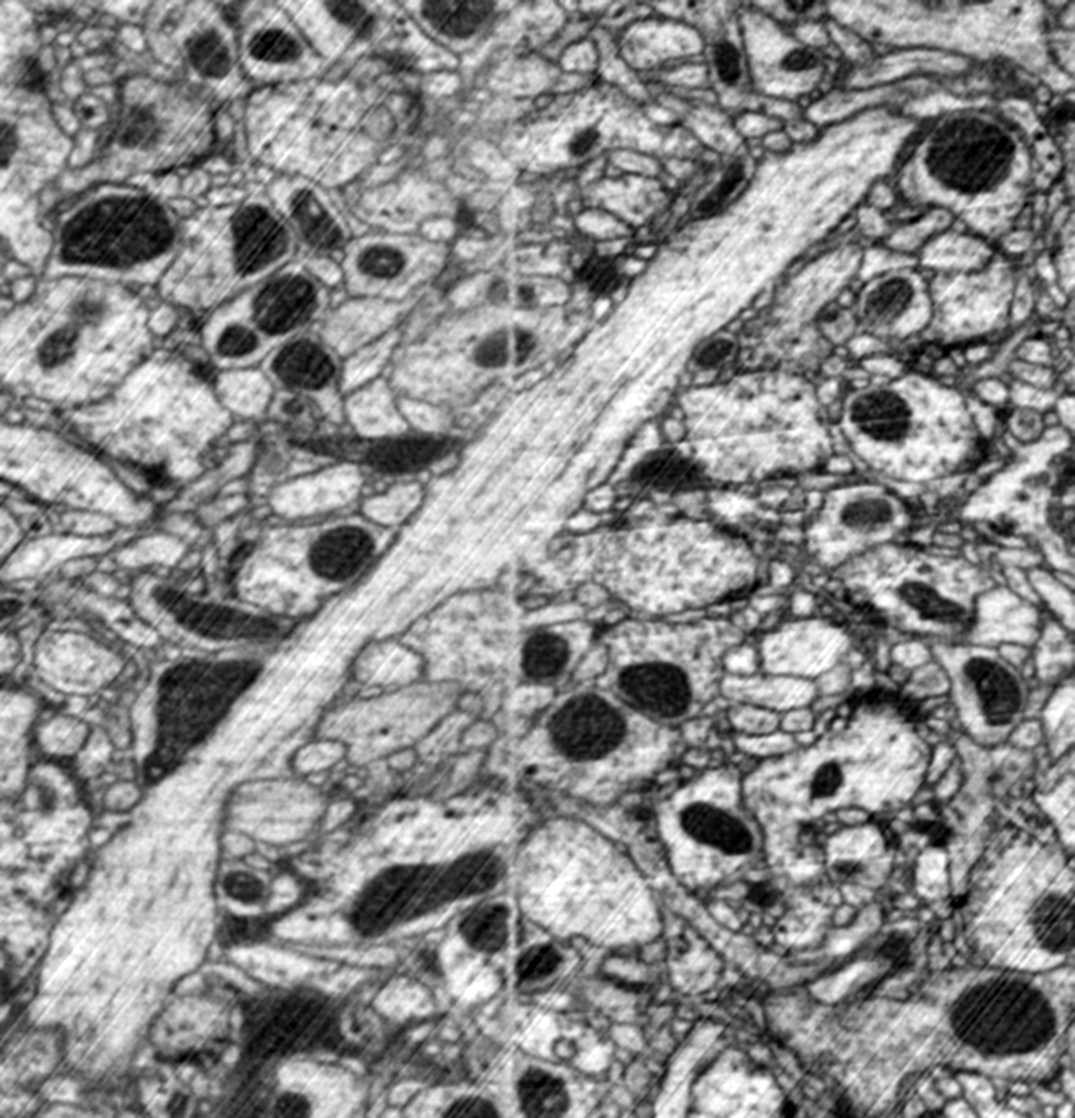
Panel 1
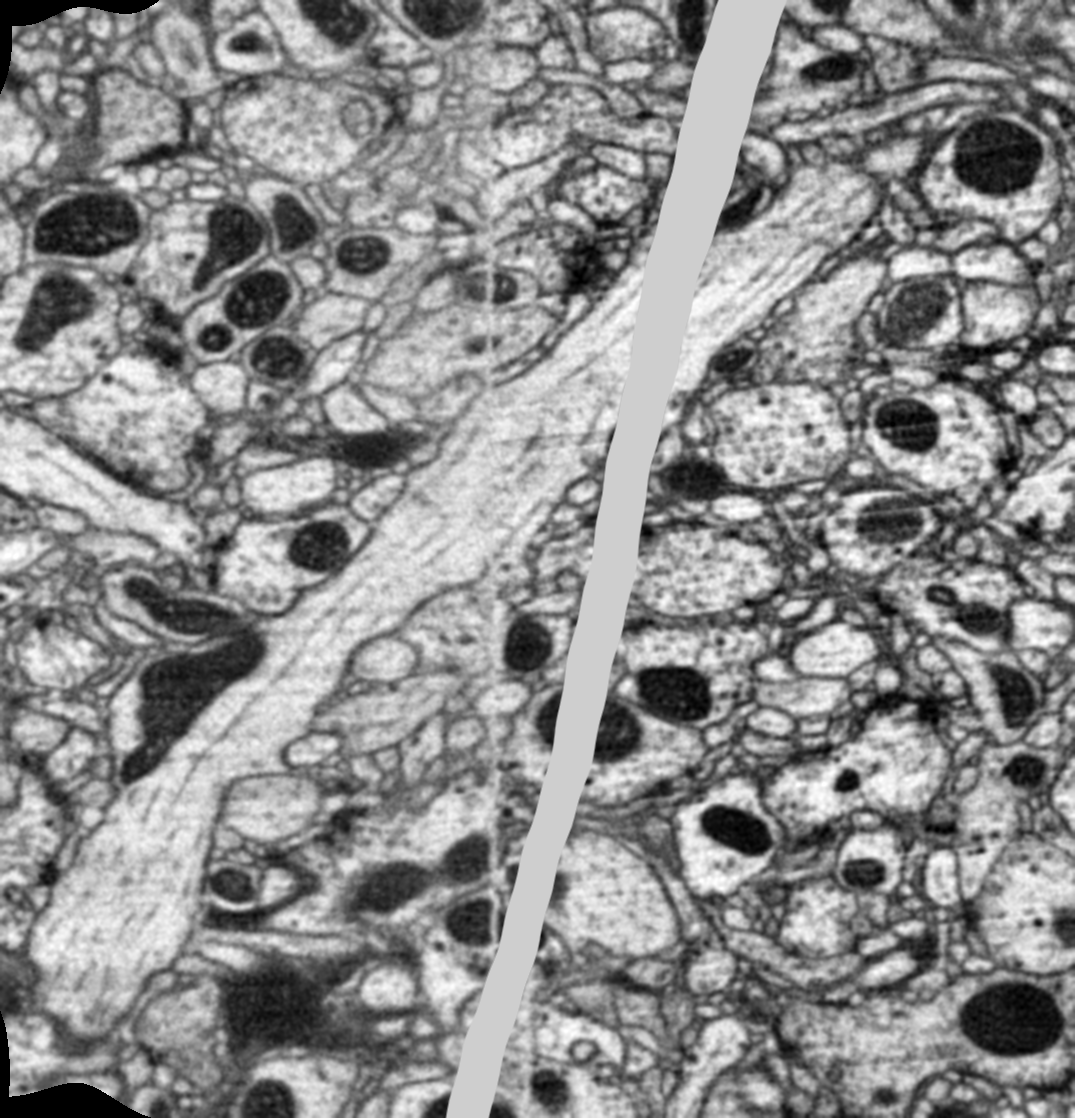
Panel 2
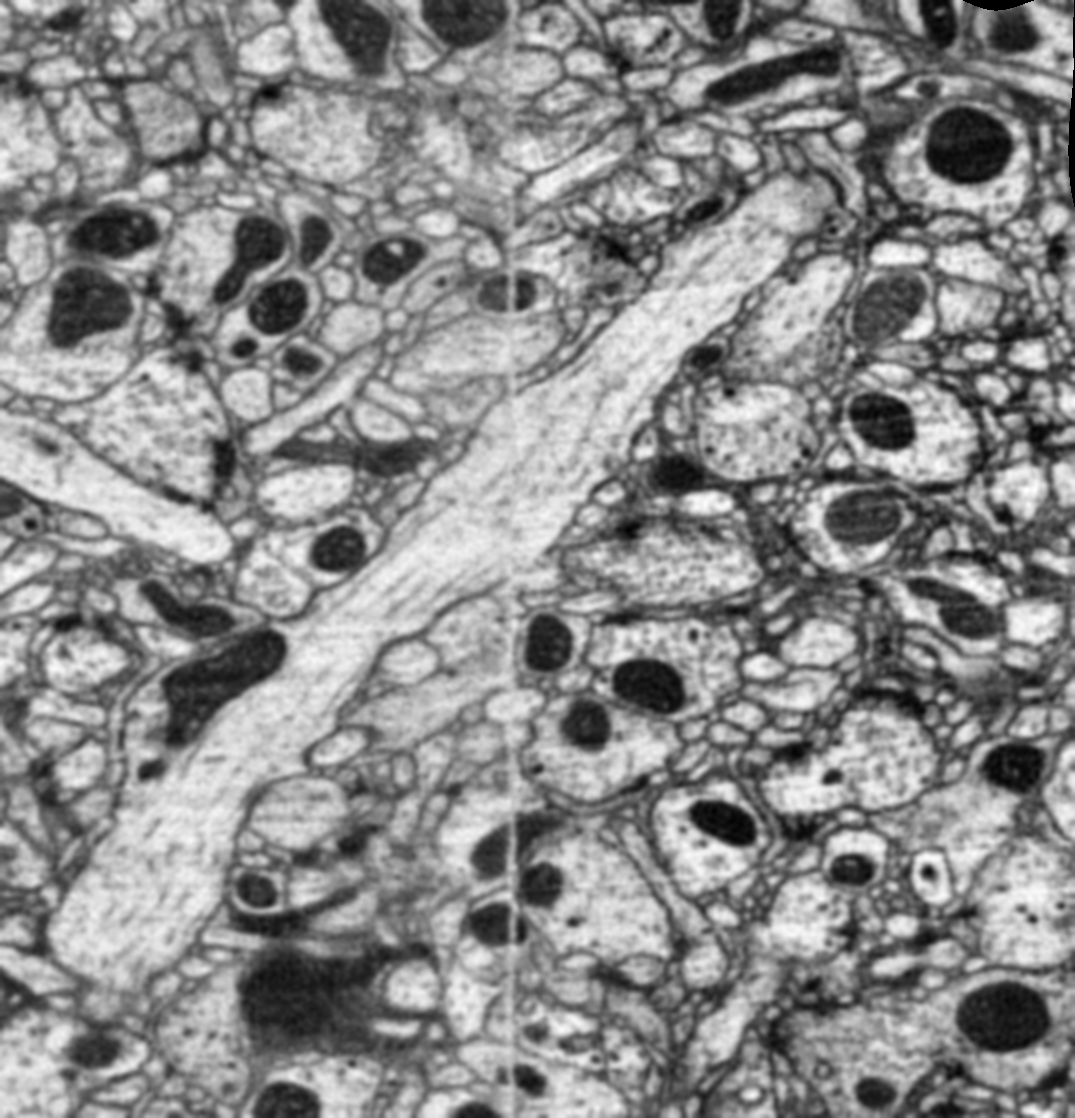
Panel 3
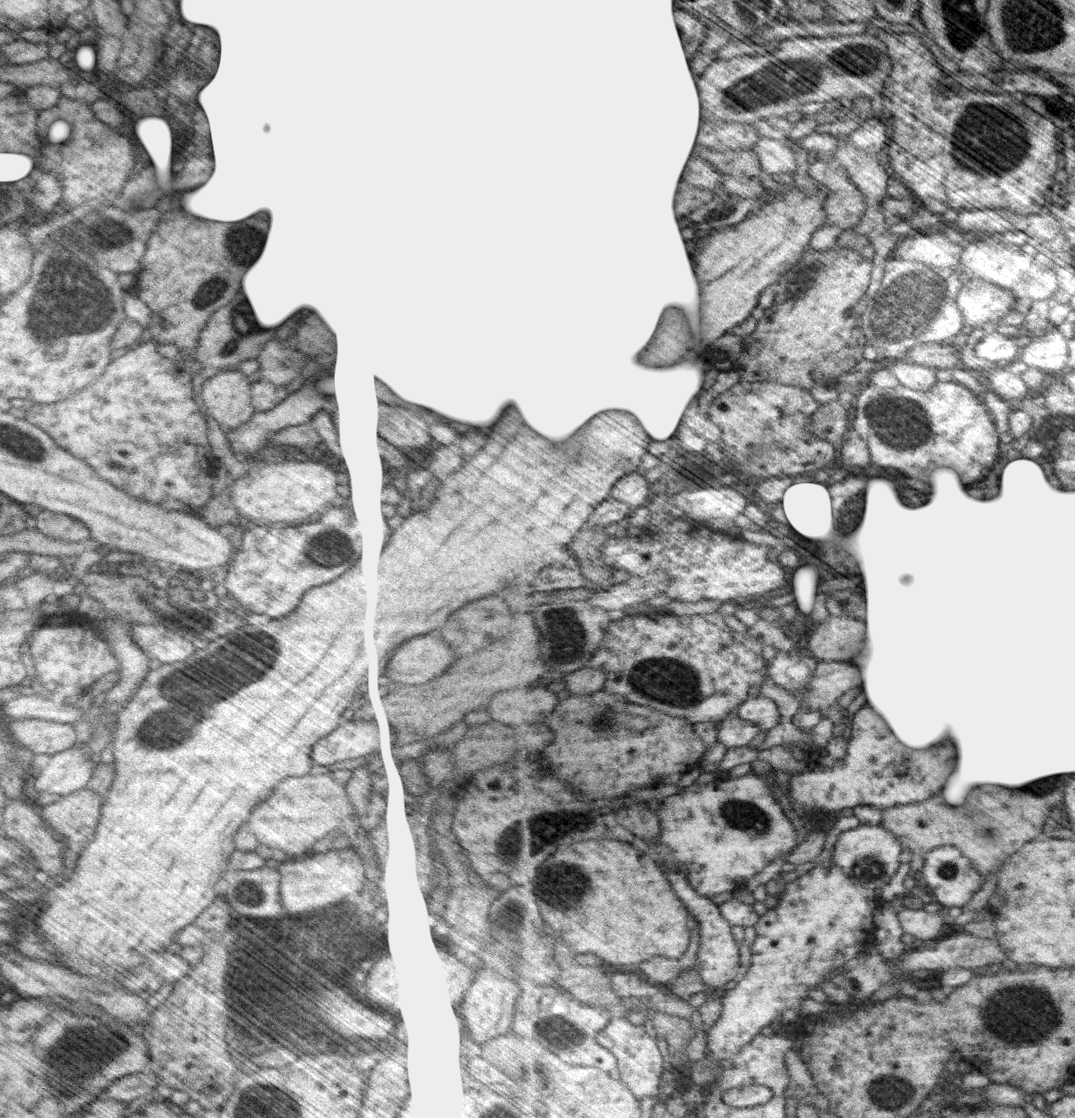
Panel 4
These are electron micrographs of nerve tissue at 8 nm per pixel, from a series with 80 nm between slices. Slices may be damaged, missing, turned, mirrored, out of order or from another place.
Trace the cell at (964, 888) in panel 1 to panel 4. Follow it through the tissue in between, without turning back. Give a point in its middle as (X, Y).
(991, 817)

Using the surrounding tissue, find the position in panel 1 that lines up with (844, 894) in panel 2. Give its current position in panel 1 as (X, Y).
(832, 891)

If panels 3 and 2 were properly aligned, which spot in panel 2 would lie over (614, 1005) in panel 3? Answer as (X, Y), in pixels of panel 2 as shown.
(627, 1008)

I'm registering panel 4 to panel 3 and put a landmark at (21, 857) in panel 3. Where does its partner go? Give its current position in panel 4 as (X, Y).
(13, 858)

